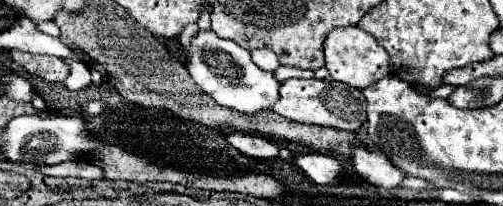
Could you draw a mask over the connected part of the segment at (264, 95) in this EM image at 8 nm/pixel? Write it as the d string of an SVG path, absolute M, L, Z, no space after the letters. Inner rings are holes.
M200 31L188 49L188 73L206 95L218 105L236 109L246 115L270 109L278 95L278 79L270 71L262 71L250 57L250 51L242 49L230 39L222 39L212 31Z

